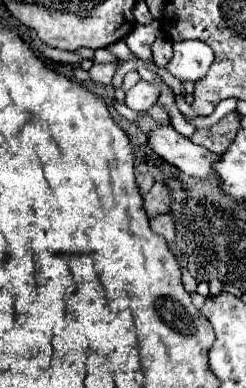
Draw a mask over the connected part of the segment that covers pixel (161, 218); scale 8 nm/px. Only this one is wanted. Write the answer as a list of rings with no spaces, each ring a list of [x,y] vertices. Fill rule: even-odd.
[[[169,213],[157,215],[157,217],[153,217],[153,219],[149,221],[149,225],[151,225],[151,229],[153,229],[157,235],[161,235],[167,243],[173,241],[173,237],[175,237],[175,221],[173,221],[173,215],[169,215]]]

